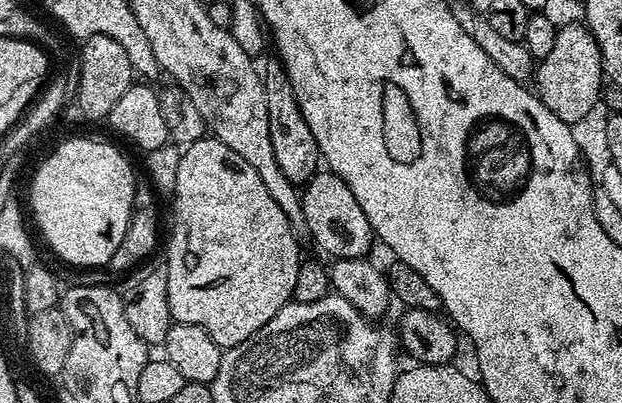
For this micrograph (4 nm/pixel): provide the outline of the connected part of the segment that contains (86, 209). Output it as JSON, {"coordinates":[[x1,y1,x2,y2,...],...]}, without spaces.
{"coordinates":[[73,137,57,145,41,161,29,185,29,205,45,241,69,265,108,266,111,255,127,235,127,223,133,214,133,196,137,181,129,161,113,145,92,141,89,137]]}

